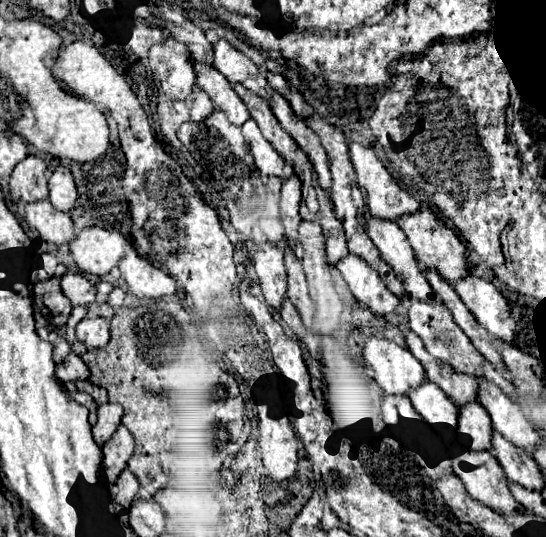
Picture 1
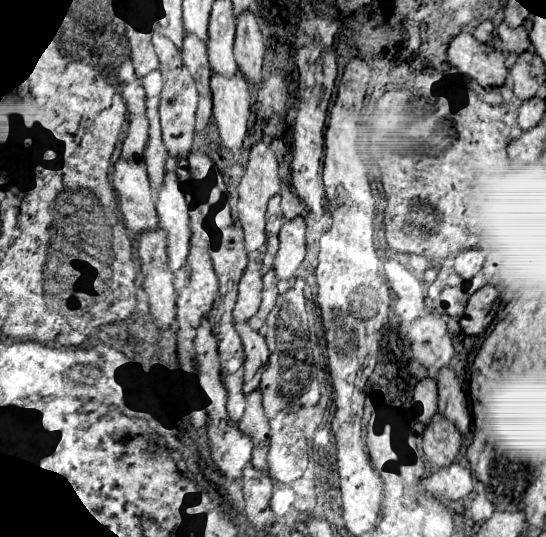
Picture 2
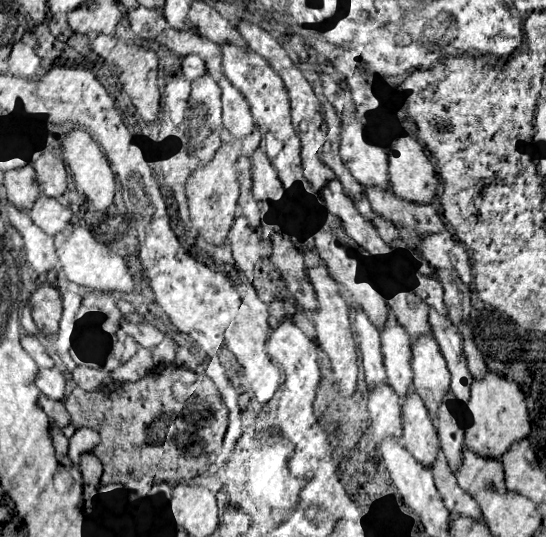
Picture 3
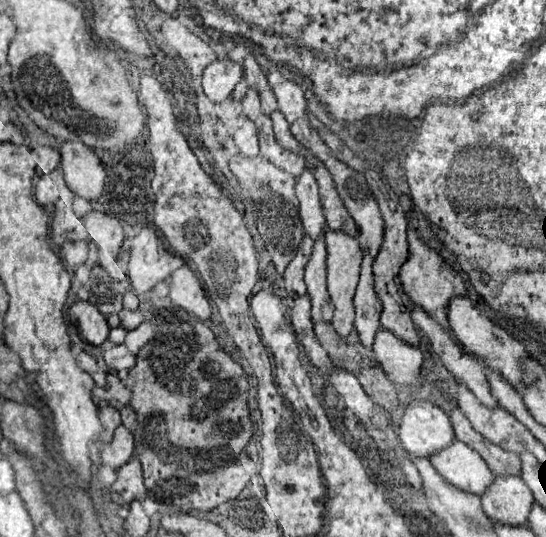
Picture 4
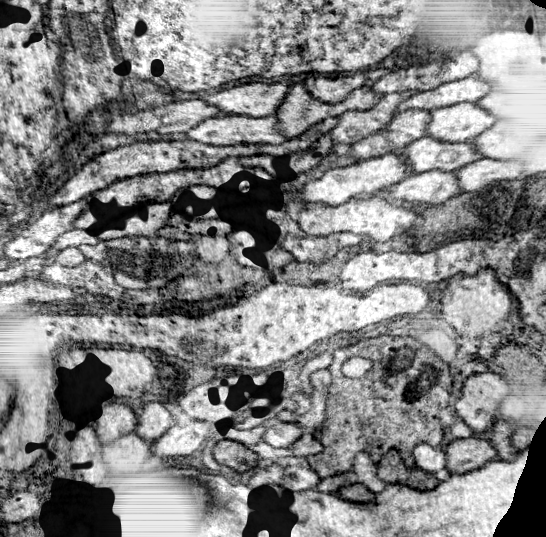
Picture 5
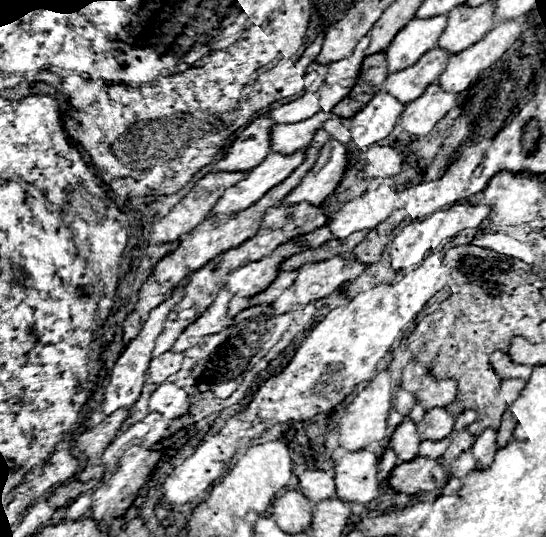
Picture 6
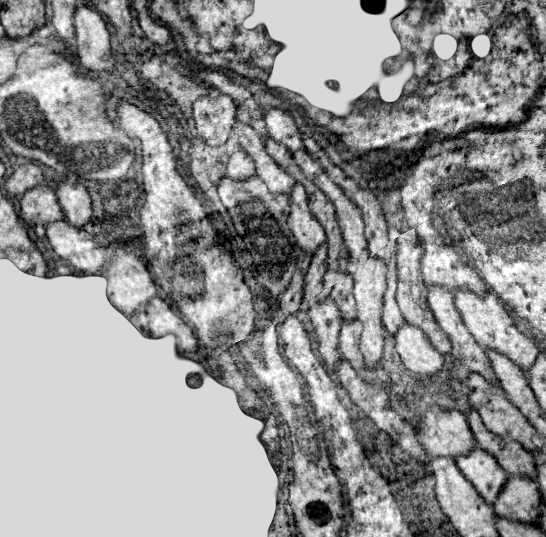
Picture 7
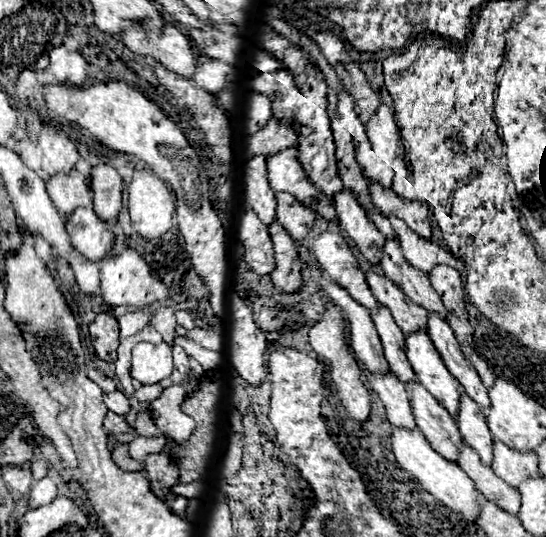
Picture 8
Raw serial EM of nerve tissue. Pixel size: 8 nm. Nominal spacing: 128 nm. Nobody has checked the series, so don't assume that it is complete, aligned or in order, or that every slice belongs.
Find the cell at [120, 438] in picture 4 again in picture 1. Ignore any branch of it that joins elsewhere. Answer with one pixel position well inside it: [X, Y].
[110, 416]

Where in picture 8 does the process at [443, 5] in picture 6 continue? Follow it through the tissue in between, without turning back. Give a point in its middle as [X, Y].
[472, 423]

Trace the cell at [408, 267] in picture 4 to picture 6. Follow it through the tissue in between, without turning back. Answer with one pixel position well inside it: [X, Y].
[196, 207]

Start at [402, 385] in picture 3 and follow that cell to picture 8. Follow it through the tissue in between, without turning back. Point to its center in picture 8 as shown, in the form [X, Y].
[390, 334]

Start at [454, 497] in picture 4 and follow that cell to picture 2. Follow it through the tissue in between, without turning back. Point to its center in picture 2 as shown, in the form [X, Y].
[248, 49]

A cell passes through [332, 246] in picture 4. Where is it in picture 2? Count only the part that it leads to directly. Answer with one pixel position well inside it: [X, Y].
[260, 178]

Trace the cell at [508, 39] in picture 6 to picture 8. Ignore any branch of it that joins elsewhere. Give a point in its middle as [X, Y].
[393, 393]

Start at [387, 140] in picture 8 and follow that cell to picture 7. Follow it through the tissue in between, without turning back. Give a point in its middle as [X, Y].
[491, 325]

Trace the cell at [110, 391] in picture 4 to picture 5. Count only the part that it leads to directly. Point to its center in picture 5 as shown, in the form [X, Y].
[298, 479]

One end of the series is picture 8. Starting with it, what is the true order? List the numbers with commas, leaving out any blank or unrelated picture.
8, 3, 5, 6, 2, 1, 7, 4

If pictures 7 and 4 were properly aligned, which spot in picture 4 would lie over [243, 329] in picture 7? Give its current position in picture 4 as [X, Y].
[249, 286]

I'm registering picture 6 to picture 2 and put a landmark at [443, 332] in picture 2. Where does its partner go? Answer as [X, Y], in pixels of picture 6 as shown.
[375, 464]

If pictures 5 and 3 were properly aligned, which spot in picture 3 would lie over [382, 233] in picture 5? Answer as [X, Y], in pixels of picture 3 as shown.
[330, 353]

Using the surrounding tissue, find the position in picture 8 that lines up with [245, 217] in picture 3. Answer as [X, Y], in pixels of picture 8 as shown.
[267, 220]

